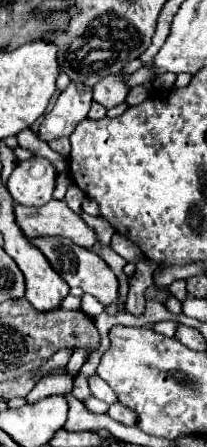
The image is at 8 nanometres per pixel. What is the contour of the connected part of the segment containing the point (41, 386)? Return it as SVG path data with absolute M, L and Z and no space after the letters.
M55 375L55 377L47 377L47 379L41 379L33 391L27 395L27 401L29 403L35 403L43 397L49 397L49 395L57 395L57 393L69 393L73 389L73 379L71 377L63 377L63 375Z

